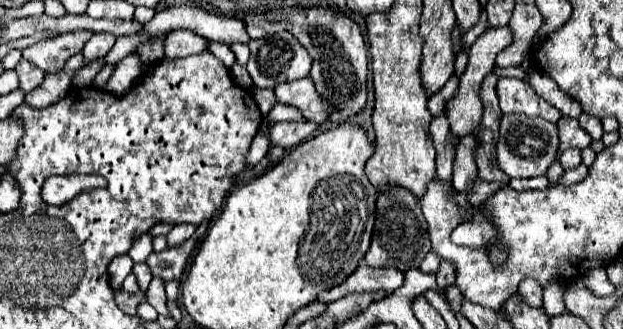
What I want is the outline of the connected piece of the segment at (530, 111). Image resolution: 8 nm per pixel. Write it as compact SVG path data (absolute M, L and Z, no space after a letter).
M501 77L497 83L497 95L503 113L523 113L527 117L543 117L551 123L561 119L561 113L545 99L537 97L525 79Z

